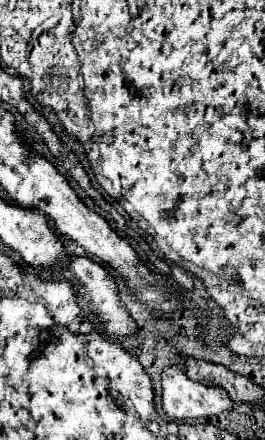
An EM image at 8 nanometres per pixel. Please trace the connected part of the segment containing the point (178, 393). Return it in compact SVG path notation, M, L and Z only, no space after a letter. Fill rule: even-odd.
M171 364L165 366L161 372L161 390L163 390L163 408L171 414L173 420L195 420L195 418L207 418L213 414L221 414L225 410L233 408L233 402L221 386L207 386L201 380L191 380L185 372L185 366Z

